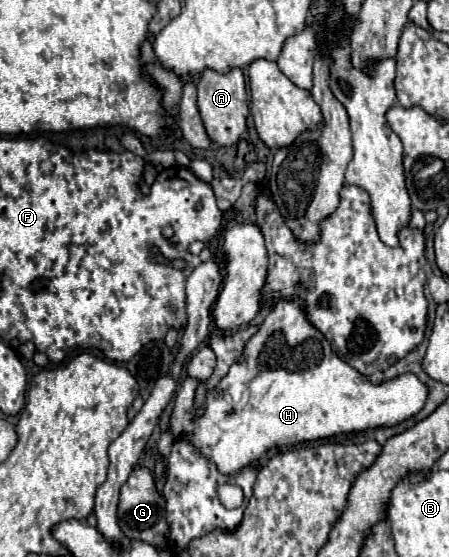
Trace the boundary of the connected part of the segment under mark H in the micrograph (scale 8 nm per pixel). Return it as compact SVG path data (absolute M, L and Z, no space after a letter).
M294 299L276 301L258 333L246 343L242 355L244 361L234 363L230 371L218 381L218 385L206 391L202 413L198 413L194 405L194 393L200 381L186 377L176 391L174 411L168 425L168 431L176 439L186 439L224 475L238 475L244 467L260 461L270 449L280 445L296 445L302 441L326 439L340 433L398 425L414 417L424 407L428 397L428 385L414 377L414 373L400 373L392 379L384 379L382 383L372 383L368 375L362 375L350 367L346 361L332 353L330 343L306 321L300 301Z

